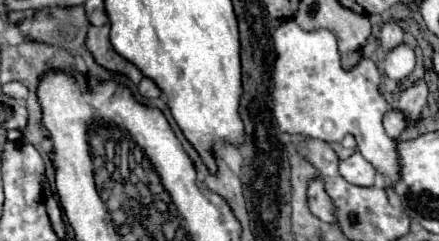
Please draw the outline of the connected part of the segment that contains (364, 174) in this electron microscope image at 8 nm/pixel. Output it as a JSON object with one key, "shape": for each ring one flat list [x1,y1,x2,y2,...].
{"shape":[[354,153,346,161,340,161,340,173,348,183,358,187,372,187,376,177,376,169,360,153]]}

